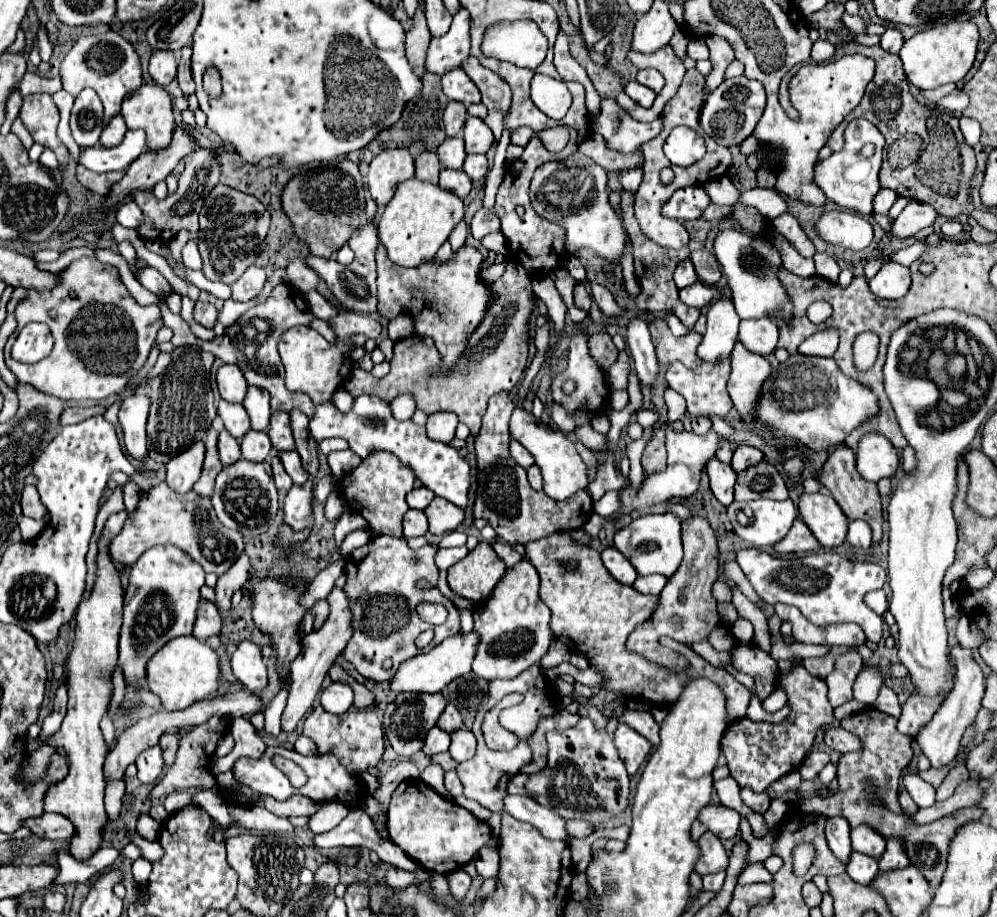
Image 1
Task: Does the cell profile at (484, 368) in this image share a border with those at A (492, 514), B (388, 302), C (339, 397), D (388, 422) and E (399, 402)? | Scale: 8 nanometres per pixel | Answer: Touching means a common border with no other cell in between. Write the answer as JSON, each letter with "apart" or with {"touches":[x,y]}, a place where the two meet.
{"A":{"touches":[486,408]},"B":{"touches":[467,340]},"C":{"touches":[348,391]},"D":{"touches":[374,395]},"E":{"touches":[402,393]}}

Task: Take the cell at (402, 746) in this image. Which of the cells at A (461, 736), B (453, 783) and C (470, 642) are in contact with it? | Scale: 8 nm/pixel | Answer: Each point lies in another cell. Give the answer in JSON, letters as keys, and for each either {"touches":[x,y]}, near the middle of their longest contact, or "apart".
{"A":"apart","B":"apart","C":{"touches":[420,691]}}

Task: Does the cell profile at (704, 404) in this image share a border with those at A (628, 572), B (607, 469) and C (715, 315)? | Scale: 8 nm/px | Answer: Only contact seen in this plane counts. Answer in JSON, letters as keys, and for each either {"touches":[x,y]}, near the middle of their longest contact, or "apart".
{"A":"apart","B":"apart","C":{"touches":[715,363]}}

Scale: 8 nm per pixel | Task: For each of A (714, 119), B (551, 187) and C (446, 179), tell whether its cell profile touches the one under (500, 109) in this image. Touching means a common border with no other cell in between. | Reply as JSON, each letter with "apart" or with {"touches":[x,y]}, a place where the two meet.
{"A":"apart","B":"apart","C":"apart"}

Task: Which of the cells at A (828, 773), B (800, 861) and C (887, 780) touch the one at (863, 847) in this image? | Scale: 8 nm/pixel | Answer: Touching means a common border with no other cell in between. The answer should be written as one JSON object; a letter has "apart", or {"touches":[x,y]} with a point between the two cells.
{"A":"apart","B":"apart","C":{"touches":[872,830]}}

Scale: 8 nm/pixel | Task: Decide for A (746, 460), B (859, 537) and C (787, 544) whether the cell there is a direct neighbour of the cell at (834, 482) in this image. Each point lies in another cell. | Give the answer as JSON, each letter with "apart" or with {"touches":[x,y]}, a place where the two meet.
{"A":"apart","B":{"touches":[868,524]},"C":"apart"}

